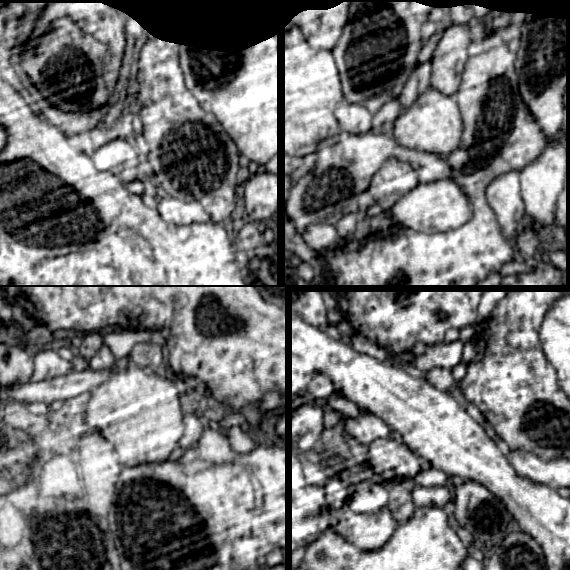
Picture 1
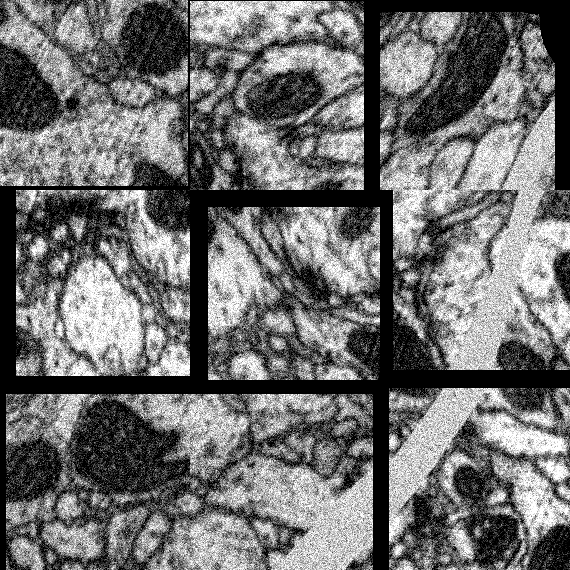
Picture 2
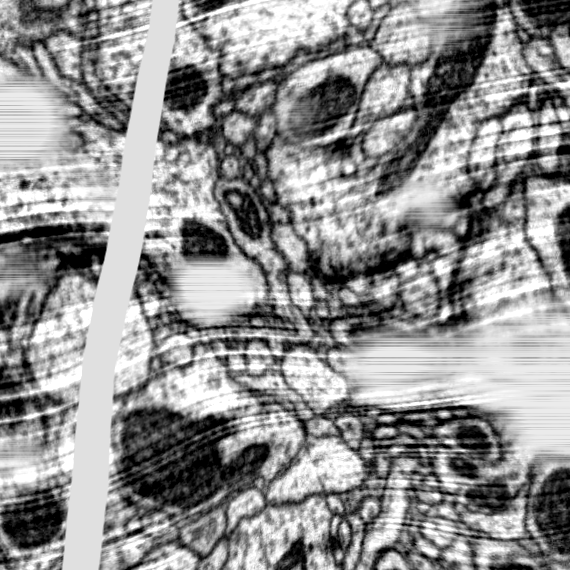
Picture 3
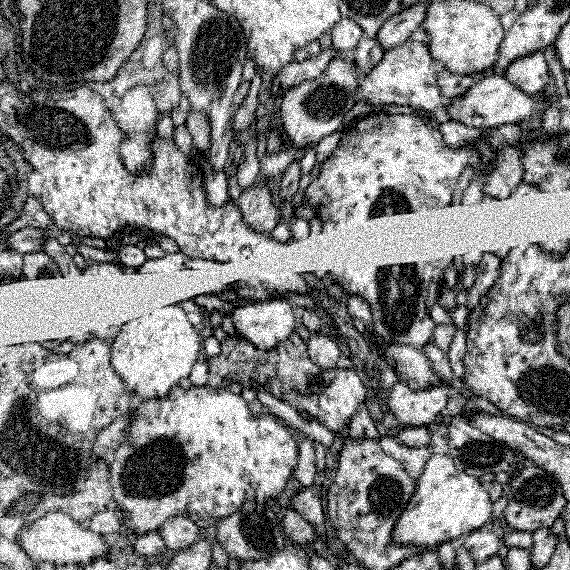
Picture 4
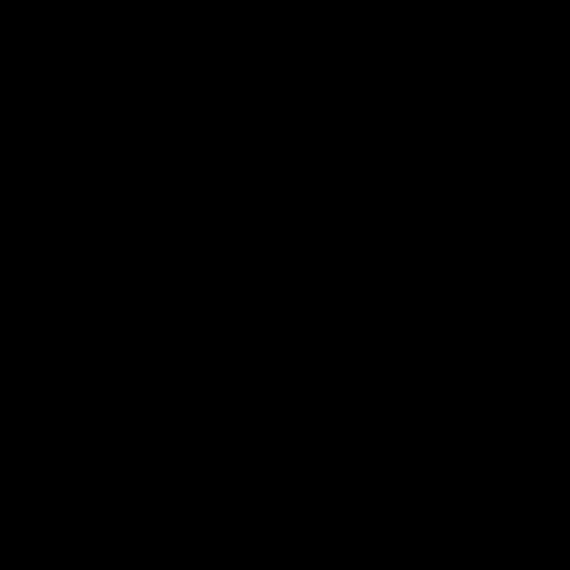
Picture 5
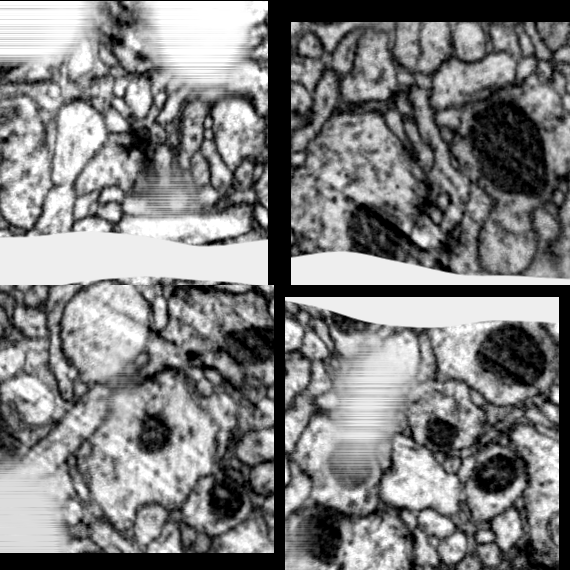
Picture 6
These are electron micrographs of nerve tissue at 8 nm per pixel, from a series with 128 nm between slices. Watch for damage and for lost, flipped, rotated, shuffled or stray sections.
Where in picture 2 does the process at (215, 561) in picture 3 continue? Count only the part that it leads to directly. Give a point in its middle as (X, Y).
(153, 531)

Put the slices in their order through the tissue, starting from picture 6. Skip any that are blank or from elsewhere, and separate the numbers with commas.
6, 4, 1, 2, 3

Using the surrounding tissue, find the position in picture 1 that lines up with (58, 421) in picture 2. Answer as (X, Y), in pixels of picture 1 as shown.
(95, 501)

